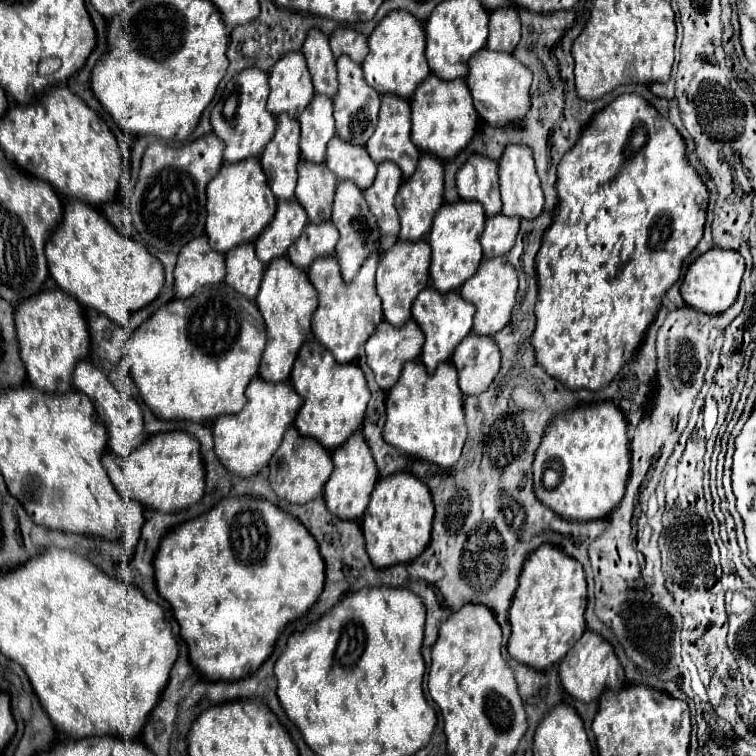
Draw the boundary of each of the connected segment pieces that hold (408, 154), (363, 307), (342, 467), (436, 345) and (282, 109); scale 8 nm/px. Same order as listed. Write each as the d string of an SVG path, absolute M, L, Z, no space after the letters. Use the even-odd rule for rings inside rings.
M382 95L380 119L378 119L374 135L366 143L366 149L376 163L394 161L402 169L404 179L410 179L420 159L420 149L410 139L410 101L398 99L398 95Z
M370 255L350 285L344 283L338 261L334 257L316 259L316 263L312 263L308 271L308 277L316 287L320 299L318 309L312 317L312 331L314 337L334 355L338 363L354 361L358 357L360 347L366 343L368 335L374 331L374 327L378 327L378 323L384 321L380 297L376 295L374 287L376 267L378 267L378 255Z
M362 433L350 435L350 439L342 443L342 447L336 447L332 451L332 461L334 461L334 471L324 489L328 511L332 515L338 515L340 519L360 519L370 503L374 485L378 483L378 469L374 457L370 455L370 447L366 447L366 439L362 439Z
M426 287L420 291L412 305L412 319L418 323L418 327L424 331L424 349L422 349L422 363L426 365L426 371L434 371L438 363L444 363L452 357L454 347L470 333L472 329L472 317L474 317L474 305L466 303L460 293L452 291L446 295L440 295L434 287Z
M300 51L284 55L270 71L268 111L272 115L288 113L290 117L298 117L312 97L314 87L304 55Z

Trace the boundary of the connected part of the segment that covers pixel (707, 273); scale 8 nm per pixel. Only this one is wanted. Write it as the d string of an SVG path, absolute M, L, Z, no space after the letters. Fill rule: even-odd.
M714 247L714 249L706 251L704 255L700 255L688 267L684 281L680 285L682 299L686 301L686 305L690 305L692 309L698 309L702 313L722 313L736 301L742 275L744 275L744 259L736 251Z

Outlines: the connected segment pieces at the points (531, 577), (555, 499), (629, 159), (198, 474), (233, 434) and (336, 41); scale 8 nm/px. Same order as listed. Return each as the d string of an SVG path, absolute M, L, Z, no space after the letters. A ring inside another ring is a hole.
M542 545L524 563L520 585L510 607L512 635L508 653L534 669L546 669L562 659L586 631L586 577L582 565L560 547Z
M604 401L558 415L558 419L554 419L544 433L532 469L536 497L556 515L580 523L606 519L622 501L630 475L630 441L622 411L618 411L614 403ZM552 459L560 459L562 475L554 489L546 489L542 475L546 469L550 469Z
M624 93L618 99L614 99L608 107L604 107L598 115L594 115L592 123L582 131L578 143L572 151L568 151L562 157L562 163L558 165L558 215L550 229L544 233L542 247L536 255L536 271L538 271L538 303L536 303L536 327L530 337L530 343L534 347L534 355L538 357L538 365L544 367L544 371L558 379L560 383L566 383L572 391L576 389L590 389L598 391L602 387L608 387L612 379L618 375L618 371L636 359L638 347L642 345L642 339L652 325L666 291L676 283L680 277L680 269L684 259L694 251L698 241L702 239L702 229L706 221L706 207L708 207L708 189L694 171L694 167L686 161L684 141L680 133L674 129L674 125L664 119L646 99L634 93Z
M184 431L150 435L128 457L116 457L112 453L106 453L102 457L102 463L110 481L126 499L144 503L144 507L154 511L180 511L198 503L204 495L206 483L200 445L192 435Z
M252 379L246 387L246 405L238 415L222 415L214 421L214 451L228 471L246 479L264 469L274 451L278 449L282 435L294 425L294 415L302 407L302 399L288 383L268 383L264 379Z
M338 27L330 35L330 47L334 51L334 57L348 55L356 63L362 63L362 59L368 55L368 39L362 33L348 27Z

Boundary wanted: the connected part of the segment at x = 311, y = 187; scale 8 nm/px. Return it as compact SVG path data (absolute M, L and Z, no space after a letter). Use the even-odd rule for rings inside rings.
M300 161L296 201L306 209L310 223L330 221L334 193L336 177L324 163L316 165L310 161Z

